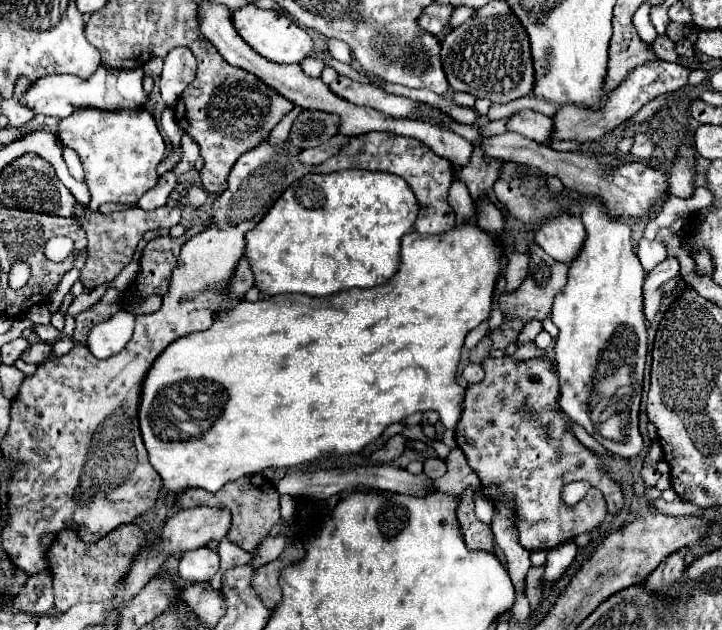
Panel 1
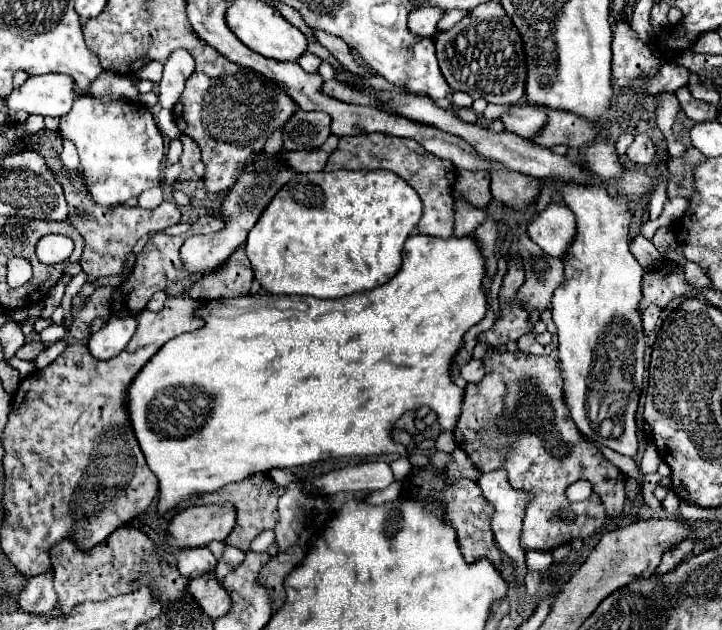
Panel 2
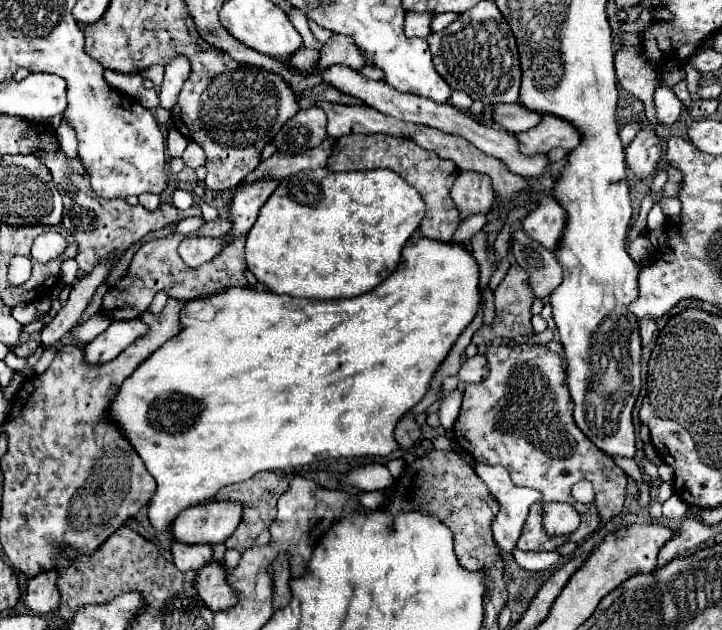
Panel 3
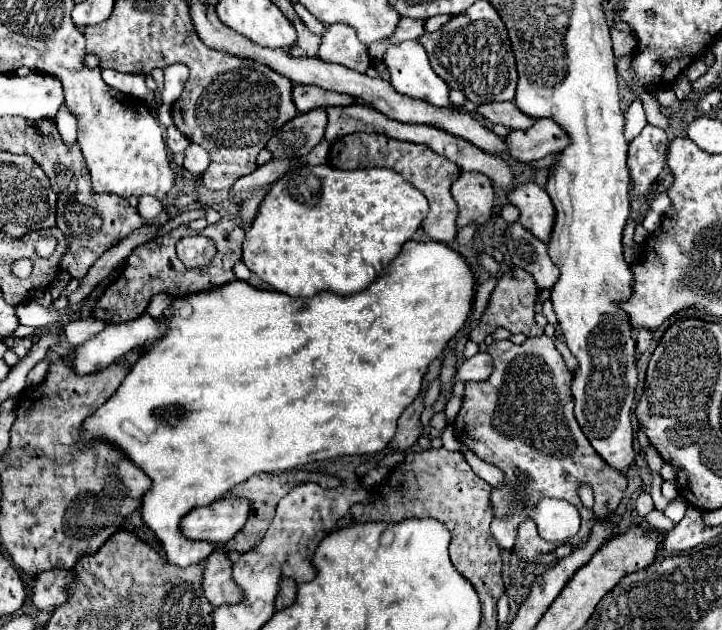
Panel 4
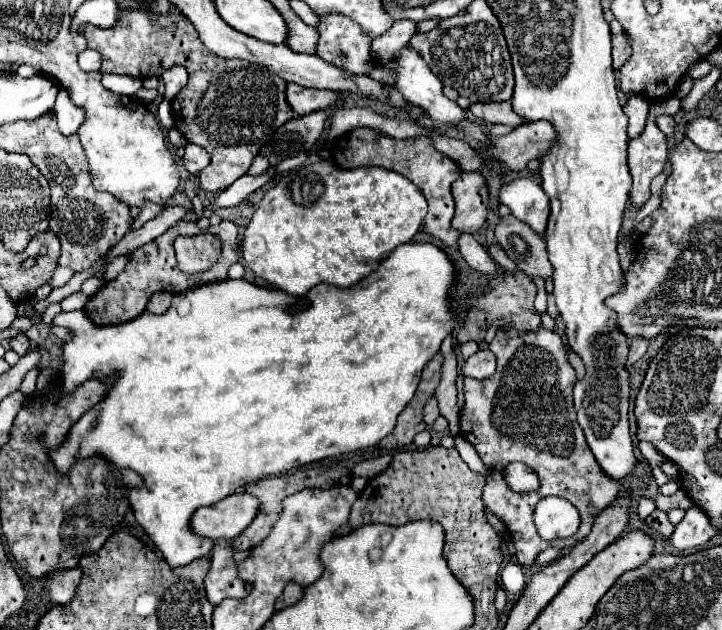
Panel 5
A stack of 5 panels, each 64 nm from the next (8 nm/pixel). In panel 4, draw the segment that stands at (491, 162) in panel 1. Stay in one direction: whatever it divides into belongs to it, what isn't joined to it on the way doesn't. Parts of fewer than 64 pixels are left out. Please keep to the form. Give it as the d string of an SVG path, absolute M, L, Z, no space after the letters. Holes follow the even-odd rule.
M462 172L452 184L452 196L458 204L458 228L468 224L482 226L492 216L494 190L488 176L480 172Z

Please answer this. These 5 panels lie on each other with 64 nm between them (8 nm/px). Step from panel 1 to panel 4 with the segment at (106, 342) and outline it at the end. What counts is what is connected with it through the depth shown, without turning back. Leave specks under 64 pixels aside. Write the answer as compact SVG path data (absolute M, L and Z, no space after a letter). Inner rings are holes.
M408 240L398 256L392 260L392 264L384 270L382 276L378 276L366 290L356 292L352 296L340 296L334 292L318 292L318 296L310 298L292 298L288 294L280 294L276 290L258 290L252 288L248 282L234 280L232 284L222 284L220 288L208 288L208 292L196 292L196 296L182 296L174 298L172 308L174 312L164 318L162 322L154 320L152 316L144 314L136 320L130 320L128 324L108 324L102 332L88 338L86 342L74 346L74 360L72 370L82 376L88 372L100 372L108 368L112 362L120 360L124 354L132 350L142 350L136 364L130 368L124 382L118 386L118 392L114 392L84 424L84 436L88 442L104 440L124 452L144 474L150 476L152 488L144 494L140 514L144 524L156 534L160 540L166 558L174 566L190 566L200 564L214 552L212 542L198 542L182 536L180 520L188 510L194 510L196 506L208 506L216 502L218 498L226 496L236 484L246 482L250 476L266 472L266 474L280 474L280 472L292 471L302 466L341 456L352 456L352 454L376 454L384 450L390 442L390 438L396 432L396 420L404 412L406 406L412 404L416 394L420 392L422 378L430 366L432 360L442 356L444 346L450 338L456 336L456 332L464 326L474 296L474 276L468 268L466 260L454 252L452 248L440 244L440 242L414 242Z

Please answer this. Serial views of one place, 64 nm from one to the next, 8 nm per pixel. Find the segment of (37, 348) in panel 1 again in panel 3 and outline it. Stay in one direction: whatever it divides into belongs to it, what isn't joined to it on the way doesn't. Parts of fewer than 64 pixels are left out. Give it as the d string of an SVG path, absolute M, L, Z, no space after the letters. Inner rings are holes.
M24 340L24 342L20 342L16 348L14 348L14 354L18 356L18 358L28 358L34 350L38 348L38 342L36 340Z

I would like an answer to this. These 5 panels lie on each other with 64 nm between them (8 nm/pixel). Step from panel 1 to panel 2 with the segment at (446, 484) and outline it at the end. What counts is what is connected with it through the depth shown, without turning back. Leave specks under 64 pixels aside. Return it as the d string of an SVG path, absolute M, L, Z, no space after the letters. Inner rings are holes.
M456 448L452 452L452 456L454 456L454 460L446 470L450 482L456 478L472 478L472 480L480 478L480 472L476 472L476 468L472 468L472 462L468 460L468 454L464 454L460 448Z

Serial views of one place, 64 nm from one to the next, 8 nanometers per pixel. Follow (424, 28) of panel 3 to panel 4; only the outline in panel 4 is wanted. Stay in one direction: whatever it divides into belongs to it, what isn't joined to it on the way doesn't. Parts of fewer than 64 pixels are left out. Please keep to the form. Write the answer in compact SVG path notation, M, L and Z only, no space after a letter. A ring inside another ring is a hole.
M402 18L400 24L396 26L392 44L400 44L400 42L404 42L404 40L416 40L416 38L422 36L422 34L424 34L424 22L422 22L422 20Z

